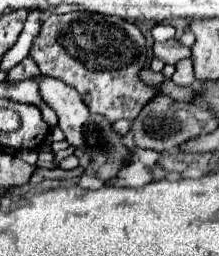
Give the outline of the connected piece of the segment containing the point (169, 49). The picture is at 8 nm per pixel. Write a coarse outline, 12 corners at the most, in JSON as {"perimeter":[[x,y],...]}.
{"perimeter":[[177,40],[155,42],[153,54],[165,64],[191,56]]}

